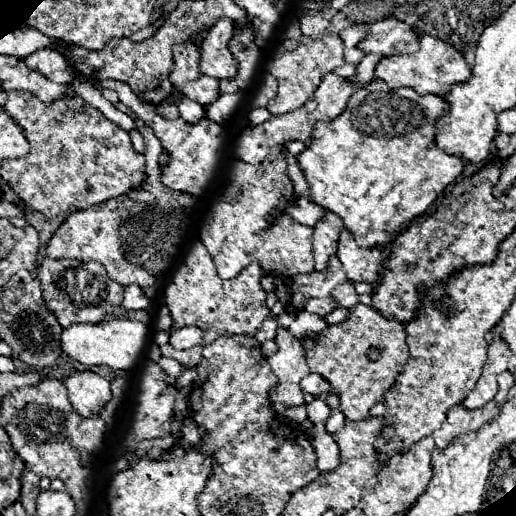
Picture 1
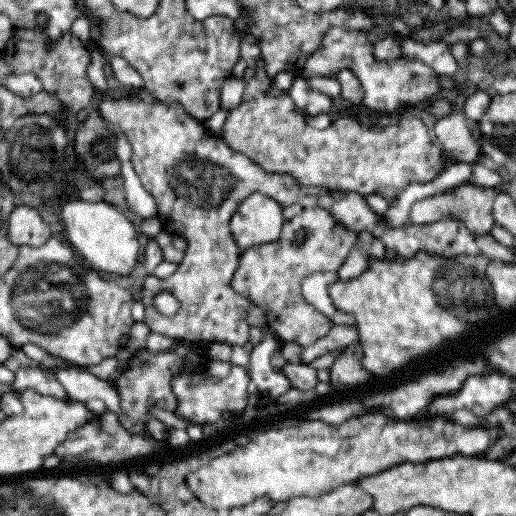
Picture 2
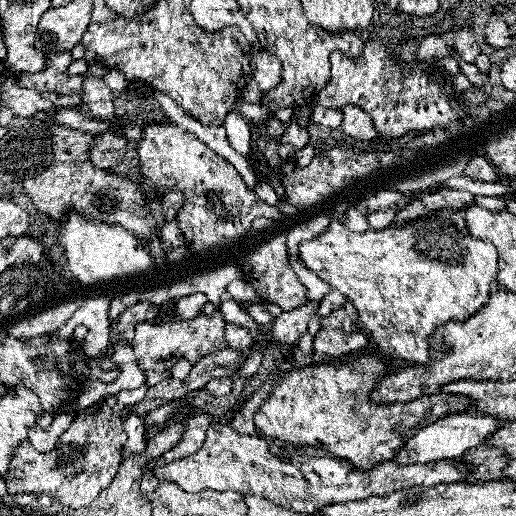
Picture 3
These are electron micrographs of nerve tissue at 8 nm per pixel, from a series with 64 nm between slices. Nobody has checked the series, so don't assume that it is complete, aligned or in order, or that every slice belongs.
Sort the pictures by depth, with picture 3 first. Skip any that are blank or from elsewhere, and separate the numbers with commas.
3, 2, 1

